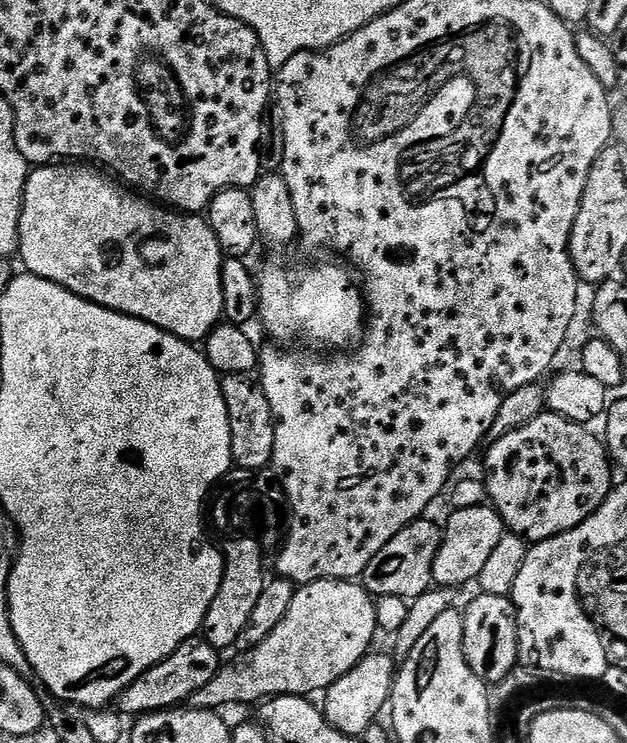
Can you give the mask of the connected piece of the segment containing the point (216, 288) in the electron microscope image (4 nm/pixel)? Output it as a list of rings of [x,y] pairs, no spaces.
[[[53,162],[43,166],[36,166],[29,171],[28,181],[24,187],[24,201],[22,202],[22,214],[20,215],[20,250],[18,260],[25,264],[27,271],[38,278],[46,278],[74,295],[81,296],[95,304],[102,305],[115,312],[125,312],[139,320],[145,320],[155,328],[162,329],[189,342],[203,342],[216,328],[216,325],[224,320],[224,299],[222,298],[222,270],[224,269],[225,255],[220,249],[218,238],[214,230],[208,225],[207,219],[200,214],[185,214],[179,210],[173,210],[167,206],[161,206],[127,187],[121,186],[111,175],[103,176],[95,167],[84,162]]]

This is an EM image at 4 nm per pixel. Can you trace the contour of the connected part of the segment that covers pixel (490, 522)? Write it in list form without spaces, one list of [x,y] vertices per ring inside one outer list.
[[[471,508],[458,510],[449,515],[448,525],[445,523],[440,537],[440,549],[434,558],[432,571],[433,585],[449,590],[456,590],[459,584],[475,581],[482,574],[482,566],[486,566],[491,551],[506,534],[504,519],[499,516],[495,508]]]

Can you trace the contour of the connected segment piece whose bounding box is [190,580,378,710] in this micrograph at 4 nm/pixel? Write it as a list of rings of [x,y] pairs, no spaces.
[[[319,580],[318,582],[310,582],[309,584],[301,584],[297,587],[294,594],[294,602],[290,602],[290,610],[286,610],[286,618],[282,618],[282,622],[278,622],[278,626],[274,626],[270,638],[266,638],[262,642],[258,642],[258,646],[253,648],[245,648],[237,651],[232,661],[221,663],[218,674],[214,674],[214,678],[210,678],[210,682],[206,682],[206,686],[202,686],[202,690],[198,690],[192,696],[190,701],[193,708],[211,708],[213,710],[224,710],[227,704],[253,704],[259,705],[261,702],[274,696],[302,696],[311,697],[311,692],[323,693],[332,683],[337,682],[344,674],[352,670],[364,656],[369,654],[373,647],[372,639],[378,636],[376,627],[376,602],[371,592],[364,589],[363,583],[356,580]]]

